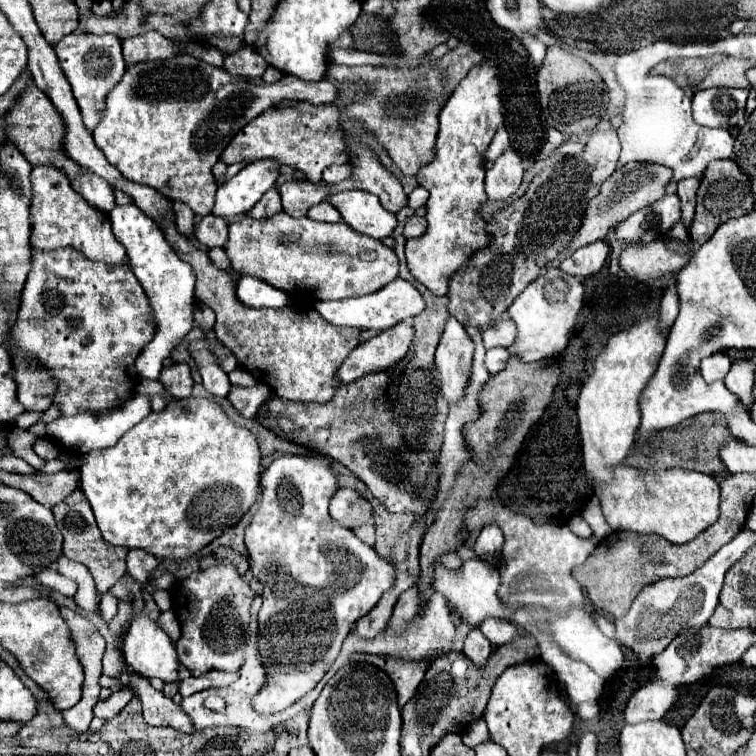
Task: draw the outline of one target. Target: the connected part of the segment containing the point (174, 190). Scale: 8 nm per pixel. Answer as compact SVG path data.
M180 55L166 61L146 61L130 65L122 81L112 89L106 99L106 109L100 125L94 129L94 143L106 155L106 159L130 181L150 185L158 189L166 199L186 203L196 215L204 217L212 211L216 195L216 179L212 167L218 163L222 151L232 141L232 137L254 117L258 117L268 107L278 105L284 99L308 101L312 105L324 105L338 99L342 93L330 81L300 81L298 77L284 75L276 83L266 83L258 79L236 77L222 67L212 67L196 57Z

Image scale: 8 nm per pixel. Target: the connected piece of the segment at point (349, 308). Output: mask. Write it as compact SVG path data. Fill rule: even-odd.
M394 279L386 287L382 287L376 293L364 295L364 297L354 297L354 299L338 299L338 301L317 301L315 309L328 323L338 325L338 327L356 327L356 329L388 329L406 317L414 317L424 309L424 297L420 291L404 279Z

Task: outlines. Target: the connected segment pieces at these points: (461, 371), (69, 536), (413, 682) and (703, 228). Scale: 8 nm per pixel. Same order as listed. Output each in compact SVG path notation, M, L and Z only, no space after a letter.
M450 317L444 327L442 339L434 357L436 371L440 373L440 391L448 403L456 405L464 397L464 389L470 381L470 337L466 329Z
M74 491L70 497L66 497L62 503L52 507L58 529L64 535L64 555L72 561L78 561L88 567L96 581L98 593L106 593L112 589L112 585L126 573L126 555L128 549L112 547L100 537L100 529L92 517L92 507L88 505L88 499L84 497L82 491Z
M356 655L354 659L358 661L366 661L366 663L374 663L376 667L380 667L382 671L388 673L388 677L392 679L396 693L398 693L398 707L404 707L412 695L416 693L426 667L422 663L414 663L414 661L400 661L400 659L392 659L392 657L374 657L374 655Z
M720 159L720 161L712 161L712 165L708 165L708 169L704 171L702 177L702 185L698 189L698 197L696 197L696 215L692 219L690 225L690 237L696 243L706 243L712 233L726 223L732 217L740 217L746 215L750 209L754 207L754 195L752 195L752 179L740 171L740 167L732 161L732 159Z

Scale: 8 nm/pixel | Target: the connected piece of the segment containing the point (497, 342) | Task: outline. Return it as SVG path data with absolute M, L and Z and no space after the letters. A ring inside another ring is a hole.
M510 319L498 321L484 331L484 347L486 349L510 347L514 343L514 339L516 339L516 325L512 325Z

